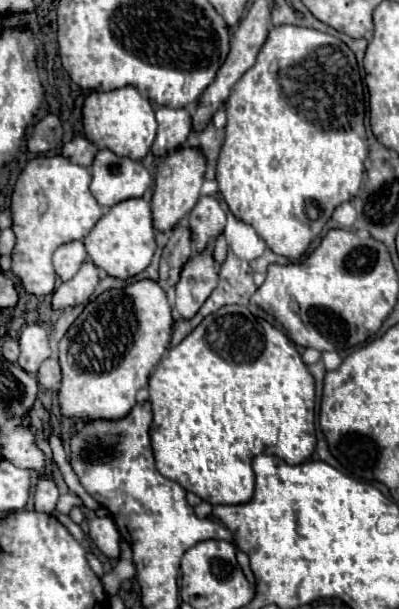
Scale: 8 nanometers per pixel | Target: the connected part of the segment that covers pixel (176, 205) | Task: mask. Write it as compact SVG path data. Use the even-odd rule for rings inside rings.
M183 147L163 159L163 163L157 165L155 173L155 189L151 199L151 215L153 215L153 229L167 233L171 231L183 217L191 213L199 199L201 183L205 175L205 157L199 149Z

